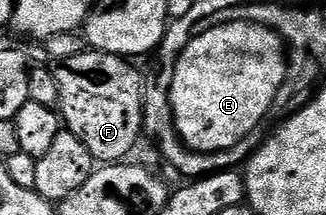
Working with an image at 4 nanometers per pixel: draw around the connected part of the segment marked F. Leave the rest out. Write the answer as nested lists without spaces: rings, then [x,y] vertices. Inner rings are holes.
[[[84,49],[81,55],[68,55],[56,64],[51,64],[52,80],[58,89],[60,102],[58,110],[62,123],[90,149],[93,160],[104,165],[116,165],[131,156],[134,145],[142,138],[144,125],[142,101],[142,75],[131,67],[127,58],[118,55],[106,55],[103,51]]]

